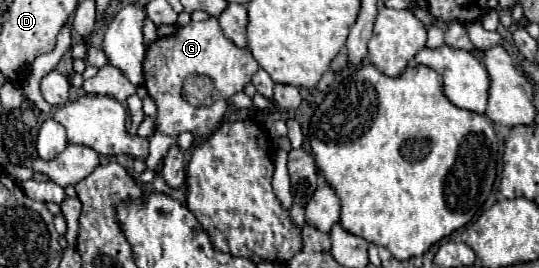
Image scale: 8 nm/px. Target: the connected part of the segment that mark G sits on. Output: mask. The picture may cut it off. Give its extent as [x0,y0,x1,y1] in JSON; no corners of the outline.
[143,18,259,138]

